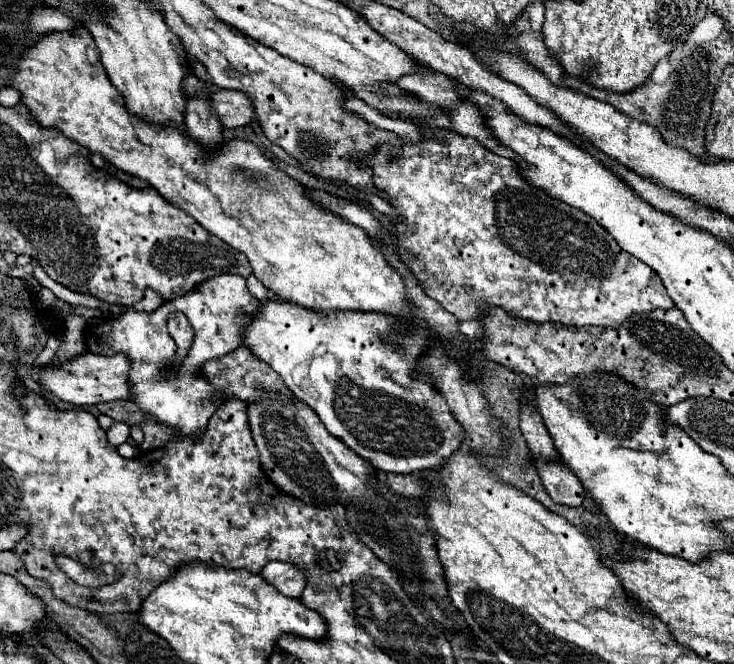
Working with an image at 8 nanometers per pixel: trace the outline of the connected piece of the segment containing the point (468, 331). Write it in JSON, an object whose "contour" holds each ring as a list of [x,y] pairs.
{"contour":[[[463,321],[459,329],[461,329],[461,333],[467,335],[469,339],[475,339],[475,337],[481,337],[481,335],[483,335],[483,327],[481,327],[479,321]]]}

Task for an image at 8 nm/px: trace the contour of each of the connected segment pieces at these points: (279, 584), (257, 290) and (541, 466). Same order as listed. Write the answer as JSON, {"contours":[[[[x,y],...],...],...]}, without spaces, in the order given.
{"contours":[[[[283,561],[267,563],[261,571],[261,577],[267,579],[267,583],[273,585],[285,597],[299,597],[307,583],[307,577],[303,577],[303,571],[299,573],[297,567]]],[[[249,275],[247,277],[247,289],[261,301],[261,299],[267,299],[267,289],[263,287],[263,283],[255,277],[255,275]]],[[[525,401],[523,407],[521,407],[521,433],[523,433],[527,445],[529,445],[531,453],[533,453],[537,473],[539,473],[539,477],[541,477],[541,481],[543,481],[543,485],[545,485],[549,497],[551,497],[555,503],[559,503],[559,505],[581,507],[581,503],[583,503],[583,499],[585,499],[585,489],[583,489],[583,485],[579,483],[579,479],[575,477],[575,473],[571,473],[571,469],[561,461],[561,457],[559,457],[559,453],[557,453],[557,449],[555,449],[555,445],[553,445],[553,441],[551,441],[551,437],[549,437],[549,433],[547,433],[547,429],[545,429],[545,425],[543,425],[539,413],[537,413],[527,401]]]]}

